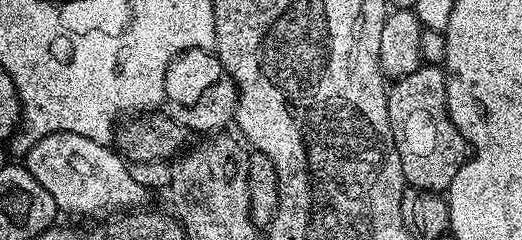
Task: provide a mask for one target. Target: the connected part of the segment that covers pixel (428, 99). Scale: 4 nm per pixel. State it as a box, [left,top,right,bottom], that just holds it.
[388,62,467,193]

